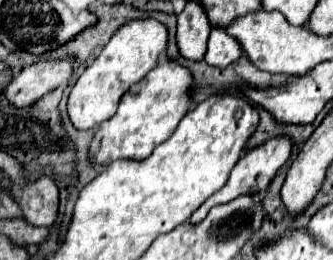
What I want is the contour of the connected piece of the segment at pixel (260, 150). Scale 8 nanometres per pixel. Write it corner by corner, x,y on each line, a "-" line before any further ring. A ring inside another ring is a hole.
273,136
273,138
269,138
267,142
263,142
261,146
243,152
241,162
235,164
235,168
231,170
231,176
229,176
227,184
225,184
221,190
217,190
211,198
207,198
207,202
203,202
203,206
199,206
199,210
195,210
189,220
191,220
193,224
195,224
195,222
201,222
201,218
205,218
207,212
209,212
213,206
217,206
217,204
227,204
227,202
231,202
233,198
241,196
241,194
247,194
247,192
259,194
259,192
273,180
273,176
281,170
281,166
291,158
293,148
295,148
295,142
293,142
289,136

